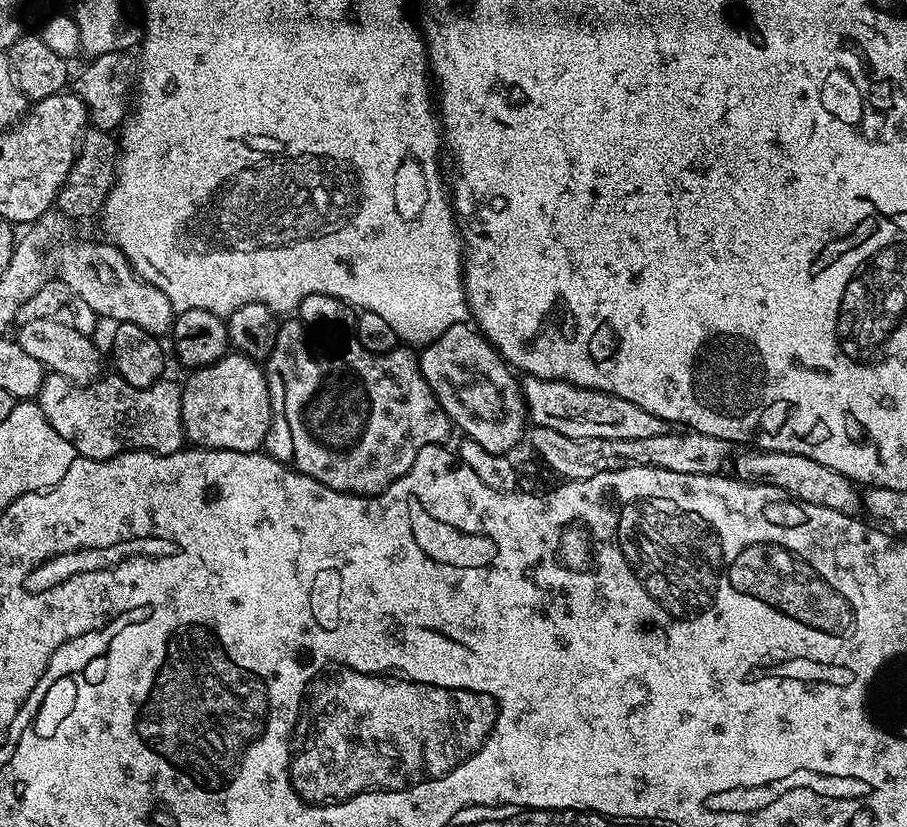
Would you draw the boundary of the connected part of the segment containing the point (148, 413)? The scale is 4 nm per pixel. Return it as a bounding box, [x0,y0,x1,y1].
[38,371,186,460]

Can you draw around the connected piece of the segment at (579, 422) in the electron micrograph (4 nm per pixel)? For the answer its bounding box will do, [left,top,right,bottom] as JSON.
[522,375,666,438]

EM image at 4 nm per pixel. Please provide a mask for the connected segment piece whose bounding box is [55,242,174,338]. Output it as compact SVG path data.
M84 242L82 244L64 244L56 252L56 272L55 275L66 286L70 286L70 290L74 290L74 294L78 294L82 298L82 302L86 302L86 306L90 306L90 310L94 310L97 317L104 316L111 322L119 322L121 324L137 324L142 326L142 330L146 330L150 334L154 334L158 338L164 338L172 331L174 309L170 298L166 298L166 294L162 294L162 290L158 290L153 284L147 284L146 281L132 269L132 263L114 247L111 242L103 242L104 244L90 244Z

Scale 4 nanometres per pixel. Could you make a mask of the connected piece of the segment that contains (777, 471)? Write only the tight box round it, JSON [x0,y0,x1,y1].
[735,450,862,516]

